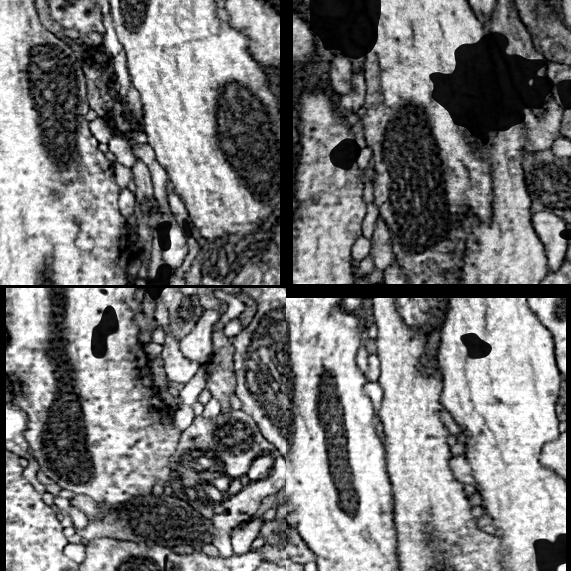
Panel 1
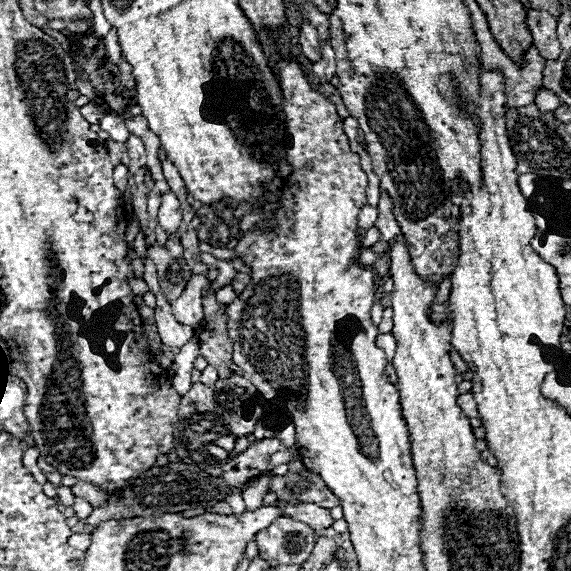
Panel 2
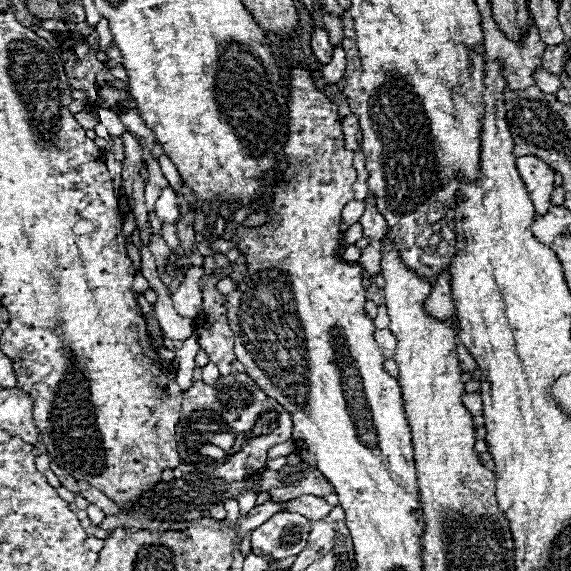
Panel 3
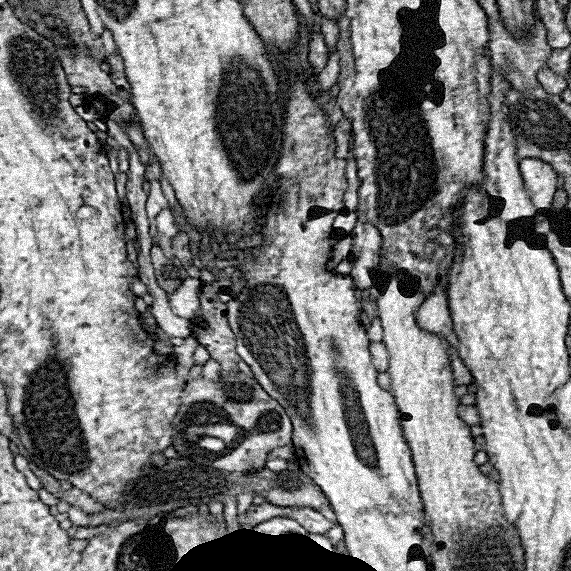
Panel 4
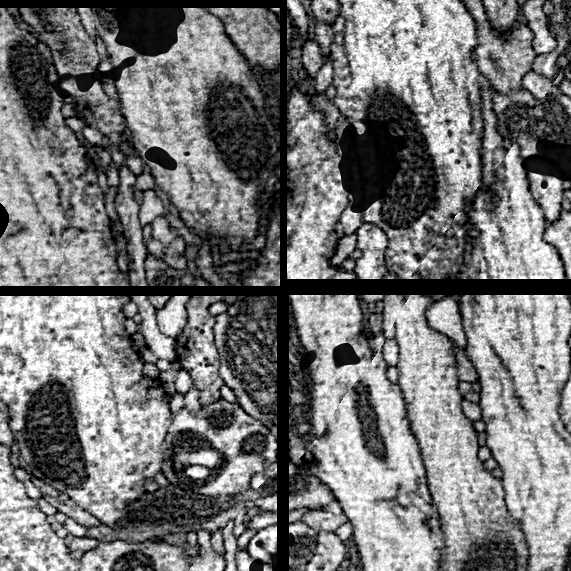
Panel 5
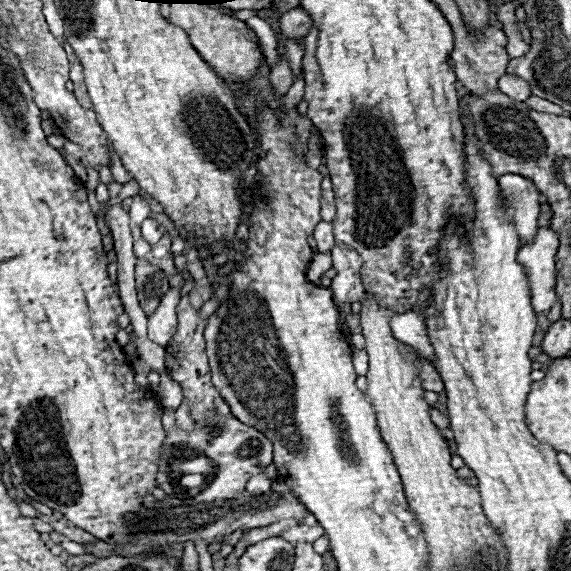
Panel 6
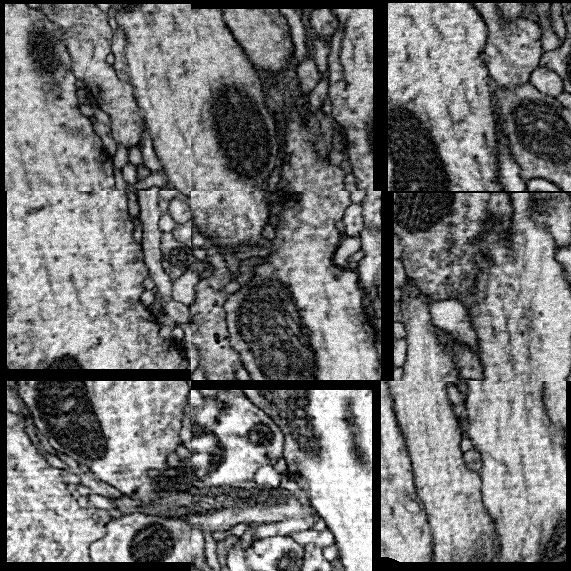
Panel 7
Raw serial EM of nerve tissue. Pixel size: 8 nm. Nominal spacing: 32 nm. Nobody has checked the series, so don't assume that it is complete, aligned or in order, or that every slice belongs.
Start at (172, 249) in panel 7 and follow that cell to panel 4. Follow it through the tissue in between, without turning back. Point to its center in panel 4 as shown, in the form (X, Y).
(170, 271)

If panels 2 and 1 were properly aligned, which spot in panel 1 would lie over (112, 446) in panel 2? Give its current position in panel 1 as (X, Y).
(111, 470)

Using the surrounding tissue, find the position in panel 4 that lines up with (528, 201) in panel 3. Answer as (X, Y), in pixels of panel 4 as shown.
(531, 201)

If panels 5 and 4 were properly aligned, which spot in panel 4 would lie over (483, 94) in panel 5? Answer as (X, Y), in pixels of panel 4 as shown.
(493, 88)

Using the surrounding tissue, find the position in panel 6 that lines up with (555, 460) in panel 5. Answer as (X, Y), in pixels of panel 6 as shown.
(529, 466)

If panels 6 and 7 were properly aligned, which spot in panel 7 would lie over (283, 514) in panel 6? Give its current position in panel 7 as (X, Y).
(292, 514)

